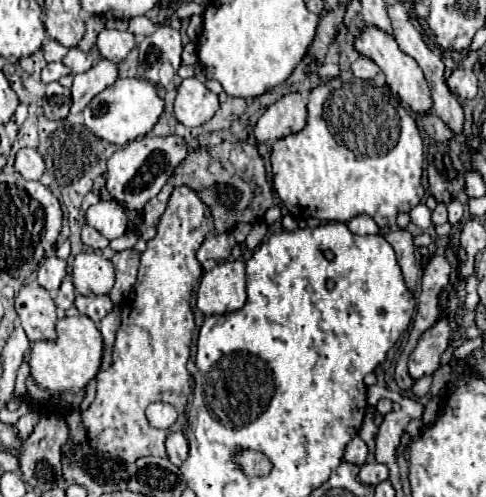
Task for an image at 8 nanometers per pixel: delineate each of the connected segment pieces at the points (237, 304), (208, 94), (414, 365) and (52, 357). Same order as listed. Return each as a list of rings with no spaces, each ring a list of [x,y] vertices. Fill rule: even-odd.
[[[221,262],[203,274],[197,290],[197,308],[205,316],[239,310],[245,300],[245,262]]]
[[[185,78],[177,88],[175,116],[183,126],[201,126],[219,110],[219,98],[201,80]]]
[[[441,318],[421,336],[415,352],[409,358],[409,374],[413,378],[433,374],[439,368],[439,356],[447,348],[449,336],[451,336],[451,326],[447,318]]]
[[[87,316],[61,318],[57,322],[57,342],[35,342],[31,346],[29,366],[35,382],[51,392],[79,392],[85,384],[95,378],[101,366],[103,338],[95,322]]]

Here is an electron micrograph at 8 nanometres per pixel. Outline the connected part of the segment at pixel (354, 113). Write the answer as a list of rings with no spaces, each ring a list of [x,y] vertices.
[[[337,76],[311,90],[307,110],[307,126],[301,132],[281,138],[271,148],[273,190],[283,206],[293,214],[303,210],[327,222],[349,222],[359,214],[367,214],[381,230],[395,228],[397,214],[415,208],[425,194],[421,186],[423,140],[415,120],[399,104],[397,94],[387,86],[375,86],[373,80]]]

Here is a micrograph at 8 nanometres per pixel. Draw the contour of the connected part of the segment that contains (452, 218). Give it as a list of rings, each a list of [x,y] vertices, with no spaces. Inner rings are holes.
[[[451,198],[451,202],[447,202],[447,210],[449,210],[449,222],[457,224],[463,216],[463,204],[459,198]]]

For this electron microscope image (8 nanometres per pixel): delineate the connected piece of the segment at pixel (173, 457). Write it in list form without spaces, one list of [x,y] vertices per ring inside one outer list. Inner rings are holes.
[[[181,432],[169,434],[169,438],[167,438],[167,454],[169,454],[169,460],[175,466],[181,466],[187,460],[189,446],[187,446],[187,438]]]

